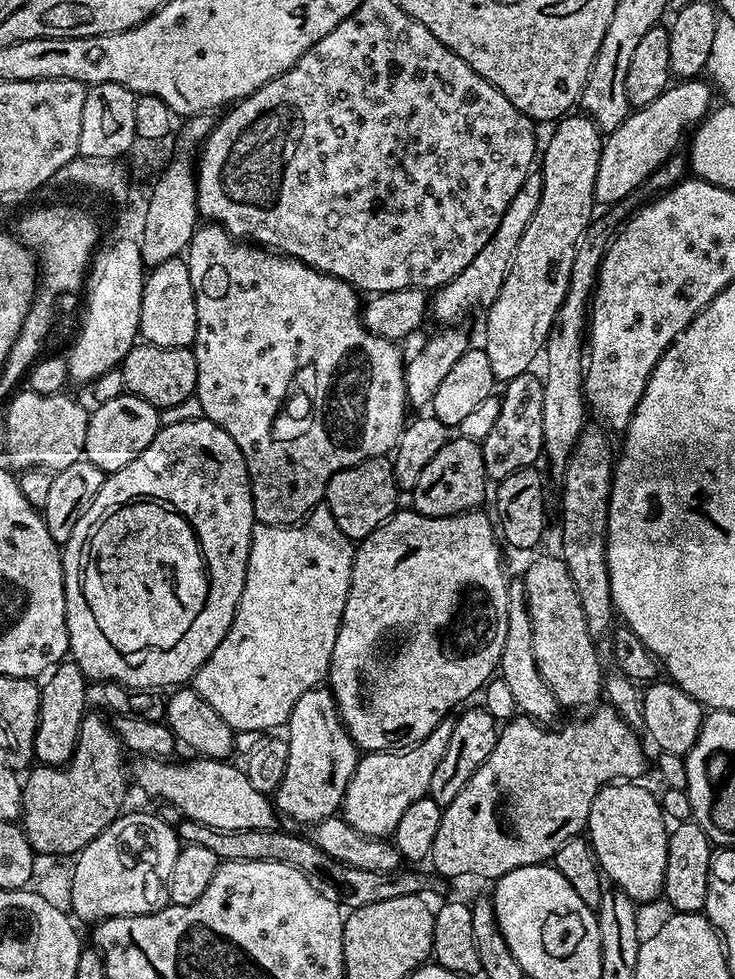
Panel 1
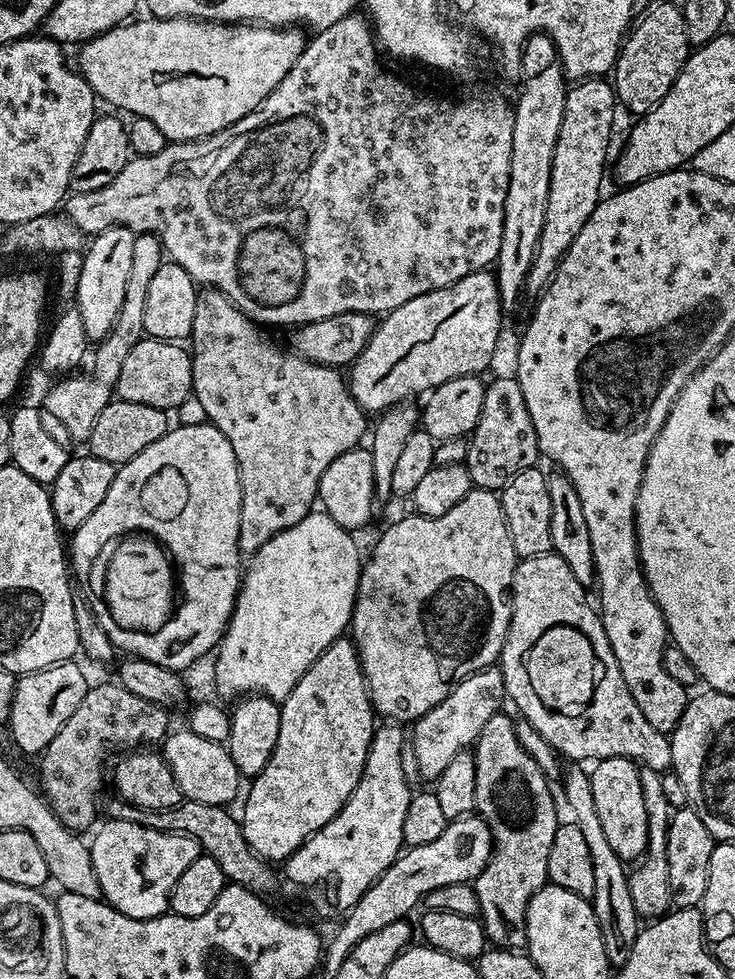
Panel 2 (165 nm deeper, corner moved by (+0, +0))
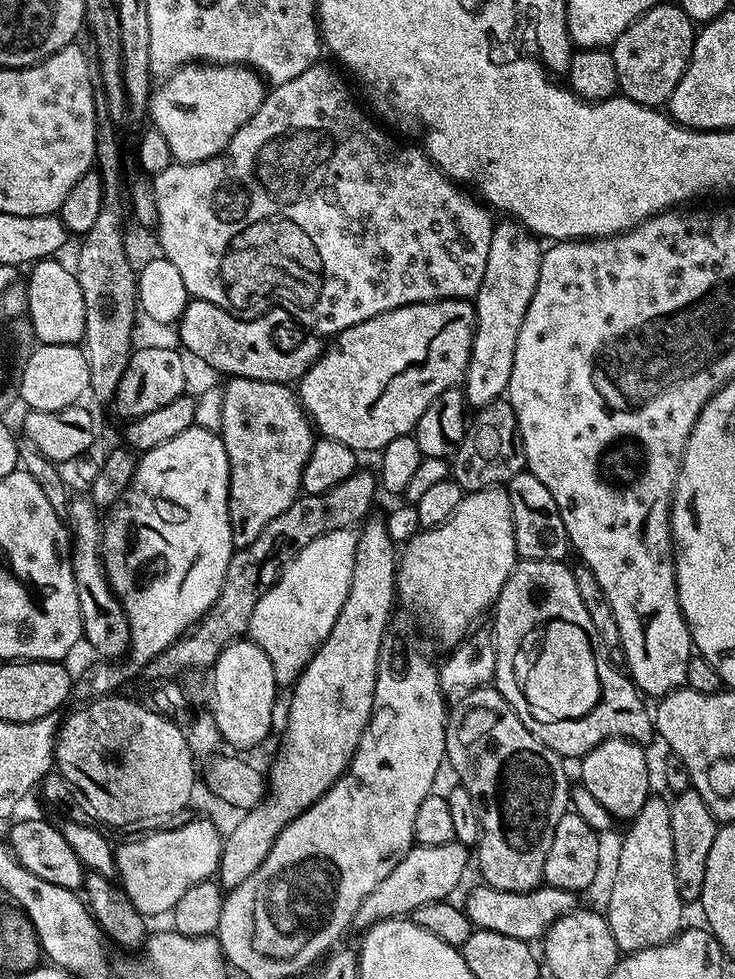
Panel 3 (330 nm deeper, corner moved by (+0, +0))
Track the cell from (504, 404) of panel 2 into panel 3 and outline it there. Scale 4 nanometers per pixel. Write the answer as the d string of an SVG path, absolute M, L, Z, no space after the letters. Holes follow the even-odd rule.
M506 398L490 402L471 417L468 433L450 460L450 476L466 494L507 486L514 474L525 471L524 447L514 406Z

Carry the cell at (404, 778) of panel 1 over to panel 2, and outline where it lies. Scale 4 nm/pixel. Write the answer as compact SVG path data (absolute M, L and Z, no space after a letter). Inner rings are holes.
M498 666L478 670L454 684L447 698L411 725L410 756L416 759L421 778L435 782L442 770L450 766L454 754L469 751L475 745L482 734L482 726L505 707L503 704L506 704L506 693L502 670Z

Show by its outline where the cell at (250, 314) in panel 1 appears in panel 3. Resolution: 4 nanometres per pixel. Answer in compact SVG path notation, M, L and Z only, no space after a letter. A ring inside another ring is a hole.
M231 377L223 385L222 426L219 437L224 441L228 455L228 513L230 514L230 534L236 548L250 546L282 510L290 506L301 495L302 470L312 454L314 425L300 397L287 384L278 382L258 382L250 378Z

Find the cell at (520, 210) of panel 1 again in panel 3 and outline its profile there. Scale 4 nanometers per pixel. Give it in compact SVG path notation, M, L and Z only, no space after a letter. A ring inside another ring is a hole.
M471 299L462 300L431 300L421 304L402 306L394 310L386 310L366 322L358 322L358 326L350 326L346 330L335 333L334 339L325 347L323 354L312 363L310 370L298 382L298 395L300 403L304 405L304 411L308 413L315 431L325 440L337 440L342 446L350 446L357 454L364 452L379 453L394 438L402 438L409 435L415 429L418 418L426 414L426 406L442 394L442 390L457 387L464 379L464 373L468 370L468 359L472 353L472 339L476 333L476 305Z

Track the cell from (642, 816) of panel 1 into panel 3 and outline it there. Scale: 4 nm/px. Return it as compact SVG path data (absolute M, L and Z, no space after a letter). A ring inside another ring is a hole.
M607 740L587 752L579 764L579 783L584 785L617 821L633 821L650 795L643 747L635 740Z

